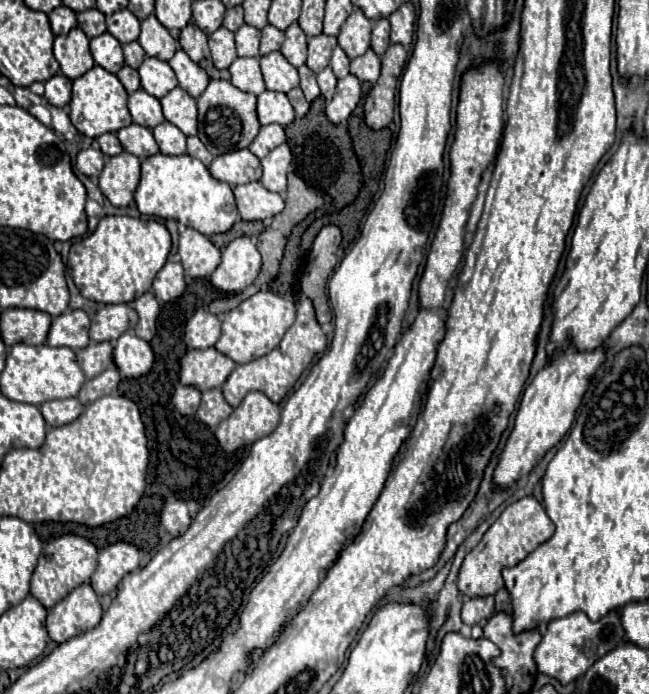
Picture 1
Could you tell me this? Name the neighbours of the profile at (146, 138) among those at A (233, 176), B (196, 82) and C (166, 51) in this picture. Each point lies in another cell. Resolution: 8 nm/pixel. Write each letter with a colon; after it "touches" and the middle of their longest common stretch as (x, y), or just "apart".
A: apart
B: apart
C: apart

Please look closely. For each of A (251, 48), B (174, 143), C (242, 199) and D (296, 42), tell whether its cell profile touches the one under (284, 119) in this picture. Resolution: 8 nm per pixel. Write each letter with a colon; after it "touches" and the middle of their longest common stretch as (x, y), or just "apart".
A: apart
B: apart
C: apart
D: apart

